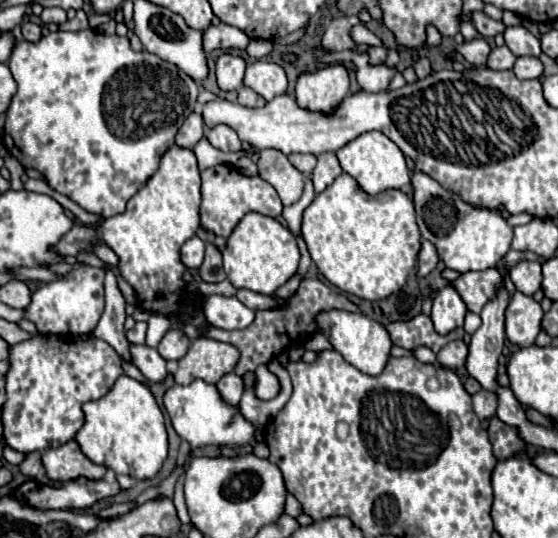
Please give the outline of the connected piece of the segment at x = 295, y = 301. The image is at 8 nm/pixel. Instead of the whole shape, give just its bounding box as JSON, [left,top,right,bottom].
[198,279,360,377]

